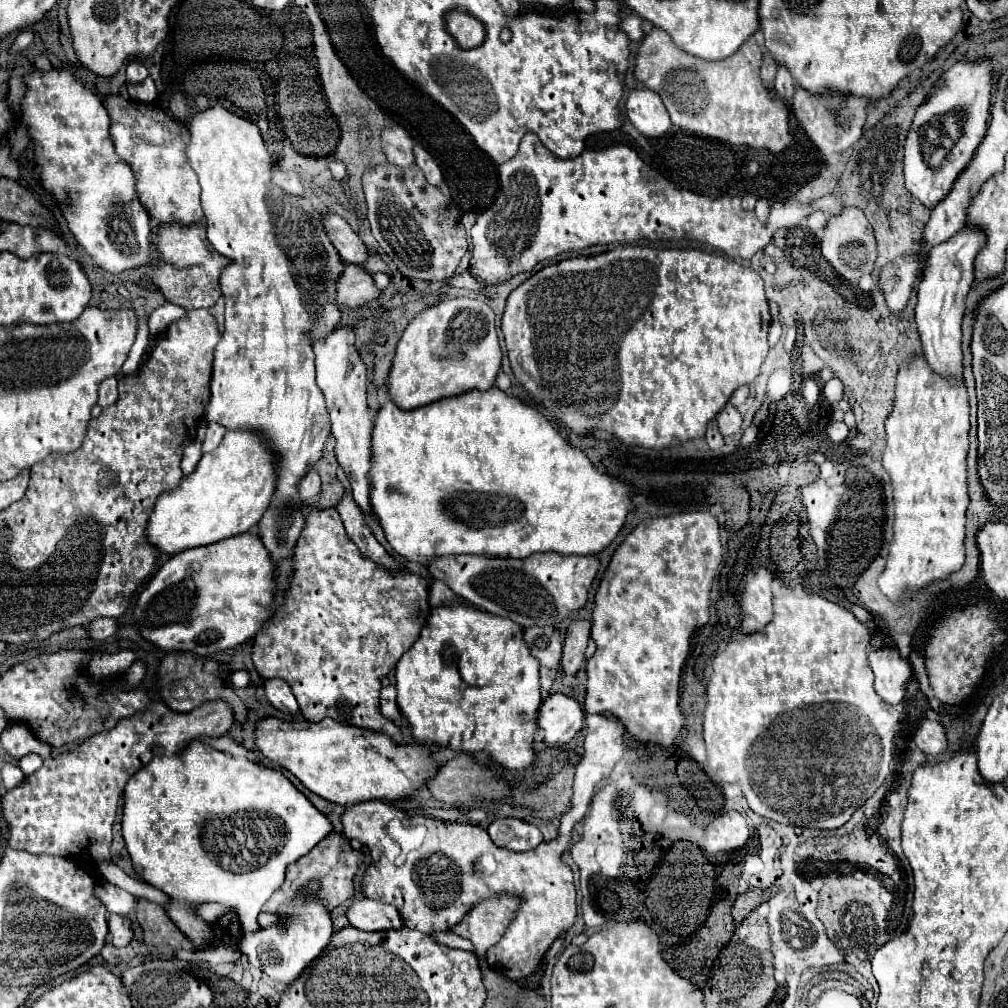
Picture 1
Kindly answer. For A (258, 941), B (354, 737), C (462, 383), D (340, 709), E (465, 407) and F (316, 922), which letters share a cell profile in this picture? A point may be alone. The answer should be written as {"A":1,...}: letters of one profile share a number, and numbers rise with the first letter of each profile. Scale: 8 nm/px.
{"A":1,"B":2,"C":3,"D":4,"E":5,"F":1}

